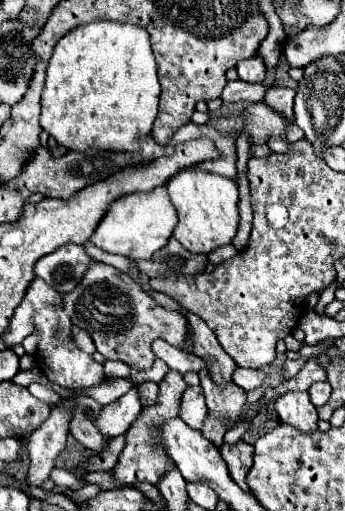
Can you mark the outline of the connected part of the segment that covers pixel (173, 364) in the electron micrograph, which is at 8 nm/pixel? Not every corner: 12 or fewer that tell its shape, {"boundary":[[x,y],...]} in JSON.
{"boundary":[[162,339],[152,351],[178,373],[200,371],[206,363]]}

